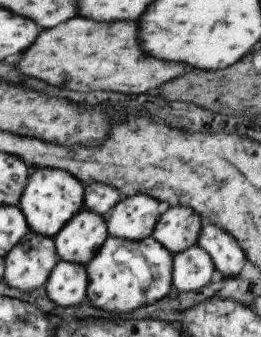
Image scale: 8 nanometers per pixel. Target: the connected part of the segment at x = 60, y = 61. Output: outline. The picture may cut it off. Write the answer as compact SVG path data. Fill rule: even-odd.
M75 16L69 22L41 32L39 38L21 54L17 68L27 76L37 76L53 86L63 86L67 90L113 90L123 94L149 92L188 71L183 64L161 62L145 56L145 52L141 52L141 48L137 46L135 22L99 24L81 16Z

